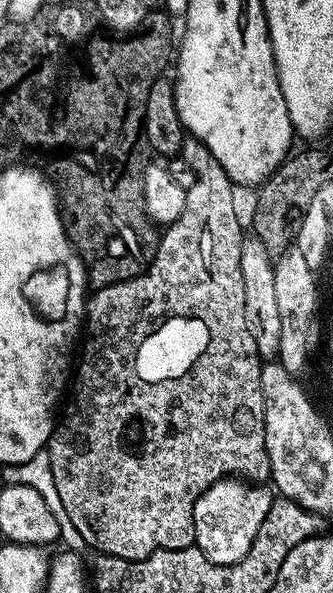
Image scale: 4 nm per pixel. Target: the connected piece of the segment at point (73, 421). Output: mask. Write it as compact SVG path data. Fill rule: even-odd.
M185 136L178 155L183 161L190 163L190 171L194 171L196 176L194 187L185 190L185 202L180 218L160 233L156 254L152 256L152 261L143 273L129 281L95 290L87 298L86 332L82 337L82 348L78 353L78 364L75 366L74 380L70 385L72 402L68 406L63 406L62 416L53 428L52 437L46 446L60 509L66 521L68 516L68 521L76 528L77 535L86 544L93 545L97 549L97 554L121 557L127 561L141 561L144 557L149 557L155 549L189 548L194 541L192 509L195 507L195 501L216 481L231 478L233 475L239 475L244 479L264 479L269 476L260 386L262 358L256 352L250 331L246 331L246 298L242 291L242 243L245 234L240 233L236 197L232 194L234 186L222 163L214 159L210 147L206 147L206 143L202 143L196 137Z

